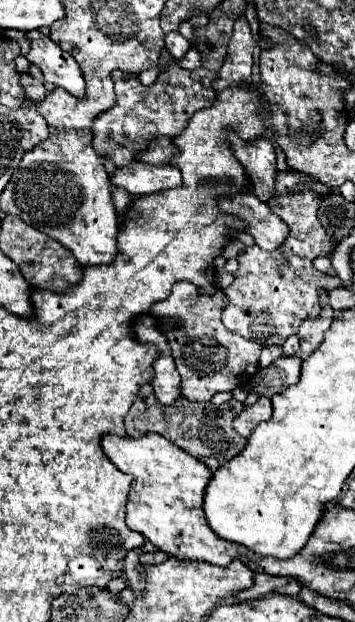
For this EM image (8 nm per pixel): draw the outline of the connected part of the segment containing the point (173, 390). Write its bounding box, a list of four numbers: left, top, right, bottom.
[150,361,180,405]

